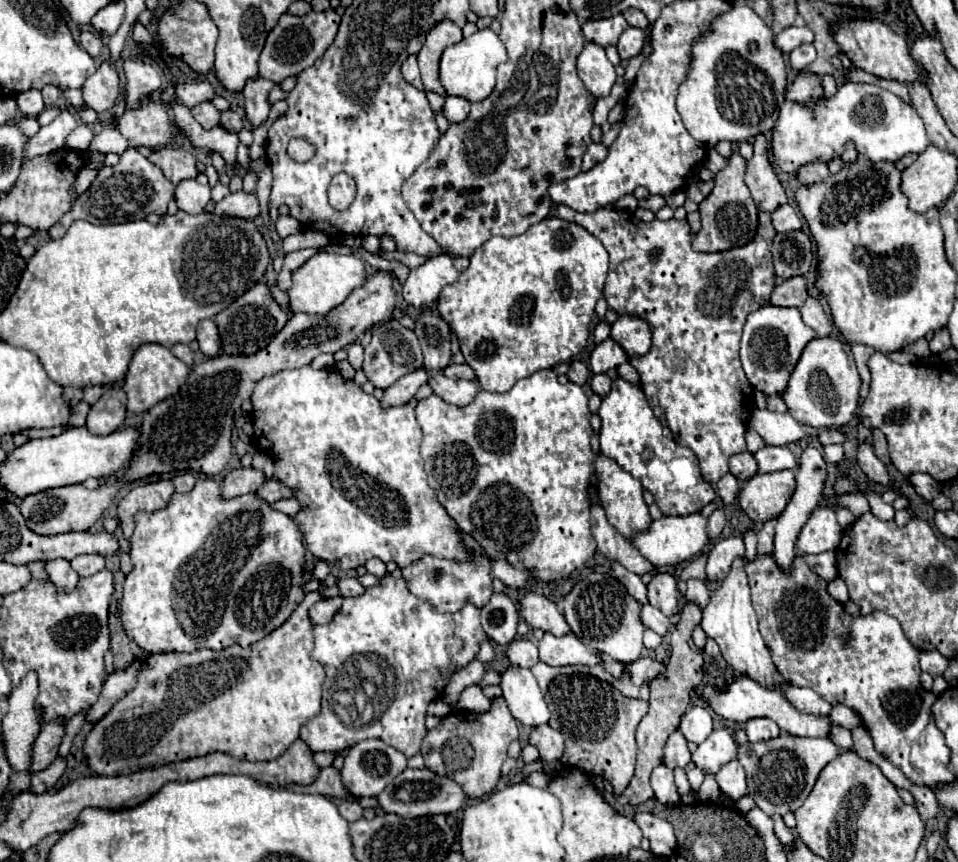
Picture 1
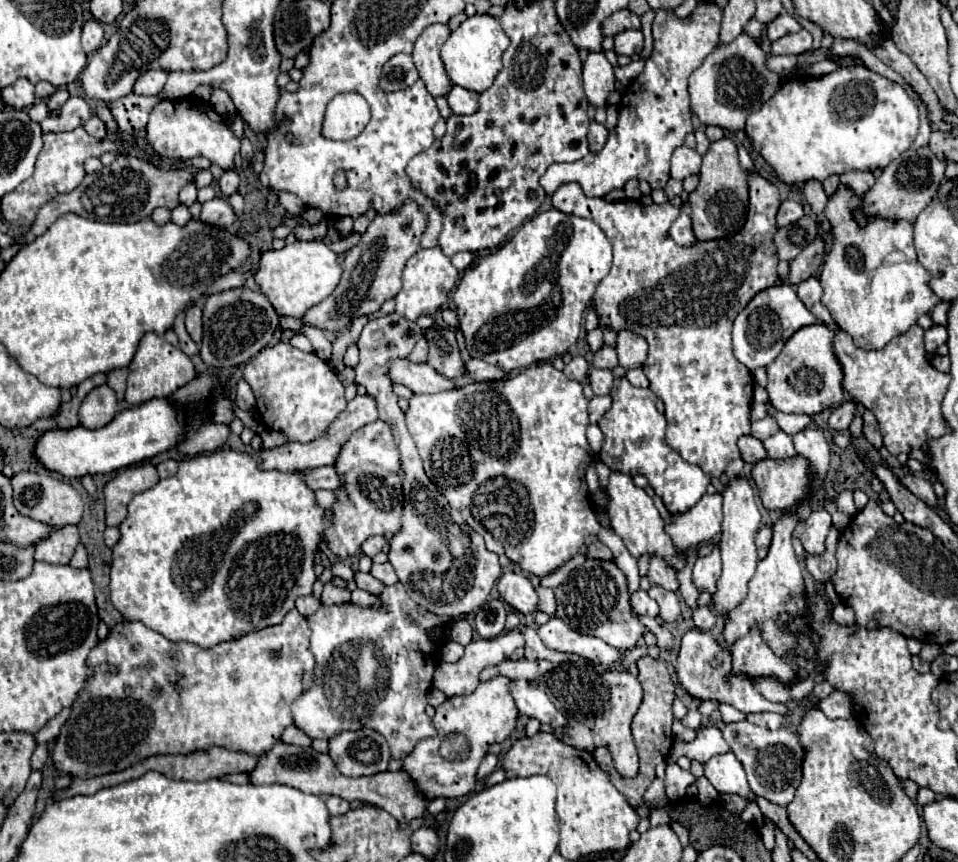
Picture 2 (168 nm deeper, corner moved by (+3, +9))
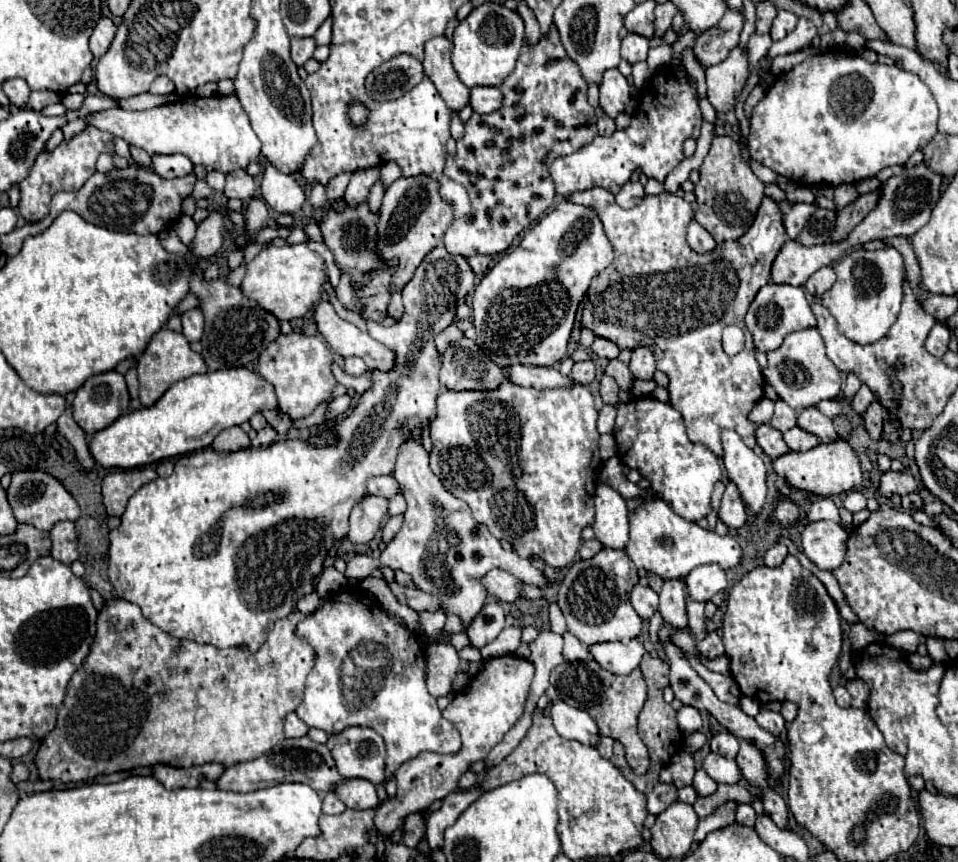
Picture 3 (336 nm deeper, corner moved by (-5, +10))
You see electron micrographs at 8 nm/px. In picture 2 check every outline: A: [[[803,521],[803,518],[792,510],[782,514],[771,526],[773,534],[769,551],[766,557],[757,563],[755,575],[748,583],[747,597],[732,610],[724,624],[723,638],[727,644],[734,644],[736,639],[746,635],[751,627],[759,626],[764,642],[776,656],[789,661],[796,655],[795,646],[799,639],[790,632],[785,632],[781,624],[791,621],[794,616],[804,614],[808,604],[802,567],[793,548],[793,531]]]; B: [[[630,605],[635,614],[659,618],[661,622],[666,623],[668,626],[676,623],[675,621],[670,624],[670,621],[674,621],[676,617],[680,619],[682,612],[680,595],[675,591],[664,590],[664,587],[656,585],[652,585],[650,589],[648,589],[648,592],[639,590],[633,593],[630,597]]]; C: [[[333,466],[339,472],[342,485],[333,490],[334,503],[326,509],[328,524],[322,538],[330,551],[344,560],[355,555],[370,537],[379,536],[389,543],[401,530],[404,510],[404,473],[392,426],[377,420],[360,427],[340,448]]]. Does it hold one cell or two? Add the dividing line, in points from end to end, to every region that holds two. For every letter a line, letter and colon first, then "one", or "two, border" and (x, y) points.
A: one
B: two, border (648, 592), (647, 594), (658, 606), (659, 617)
C: one

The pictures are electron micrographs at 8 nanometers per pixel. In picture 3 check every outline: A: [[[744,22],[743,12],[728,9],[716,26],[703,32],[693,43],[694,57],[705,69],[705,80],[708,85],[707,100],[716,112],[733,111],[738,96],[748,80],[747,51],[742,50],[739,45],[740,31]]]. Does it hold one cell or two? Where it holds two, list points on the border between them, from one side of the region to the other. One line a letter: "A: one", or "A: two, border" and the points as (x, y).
A: two, border (739, 45), (736, 45), (721, 61), (709, 65), (705, 69)

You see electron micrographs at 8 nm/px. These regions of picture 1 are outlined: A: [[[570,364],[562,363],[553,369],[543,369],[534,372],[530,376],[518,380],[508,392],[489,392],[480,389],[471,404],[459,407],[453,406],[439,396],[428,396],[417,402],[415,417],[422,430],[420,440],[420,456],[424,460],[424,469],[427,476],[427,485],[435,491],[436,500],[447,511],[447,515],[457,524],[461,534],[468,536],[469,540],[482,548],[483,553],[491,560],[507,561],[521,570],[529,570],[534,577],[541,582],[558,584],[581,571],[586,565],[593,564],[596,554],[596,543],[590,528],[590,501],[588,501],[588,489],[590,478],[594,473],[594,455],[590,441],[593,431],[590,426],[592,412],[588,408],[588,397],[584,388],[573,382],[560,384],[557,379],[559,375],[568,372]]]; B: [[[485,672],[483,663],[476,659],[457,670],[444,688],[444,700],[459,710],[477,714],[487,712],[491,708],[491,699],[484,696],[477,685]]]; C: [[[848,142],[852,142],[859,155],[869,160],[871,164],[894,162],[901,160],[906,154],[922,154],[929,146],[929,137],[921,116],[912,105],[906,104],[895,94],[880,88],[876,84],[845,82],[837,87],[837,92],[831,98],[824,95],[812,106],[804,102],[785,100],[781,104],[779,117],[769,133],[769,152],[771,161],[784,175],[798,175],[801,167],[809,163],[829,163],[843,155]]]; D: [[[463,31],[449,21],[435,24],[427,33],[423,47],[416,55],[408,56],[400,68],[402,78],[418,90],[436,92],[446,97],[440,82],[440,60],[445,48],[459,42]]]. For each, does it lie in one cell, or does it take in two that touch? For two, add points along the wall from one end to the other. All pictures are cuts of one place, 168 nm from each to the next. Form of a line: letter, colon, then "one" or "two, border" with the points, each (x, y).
A: one
B: two, border (476, 683), (467, 685), (458, 695), (455, 704)
C: one
D: two, border (416, 54), (420, 80), (424, 89)

